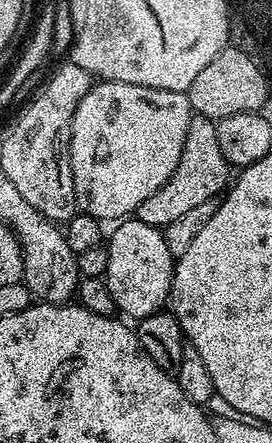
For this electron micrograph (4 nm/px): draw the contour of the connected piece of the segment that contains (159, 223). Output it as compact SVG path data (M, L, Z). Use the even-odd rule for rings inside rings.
M192 117L189 124L189 132L185 136L185 148L181 148L181 160L169 176L169 180L141 208L137 208L134 217L142 220L150 226L164 228L173 224L173 220L178 220L181 215L205 200L210 198L218 199L229 186L229 167L225 156L221 156L221 144L217 144L217 132L215 122L209 118Z

